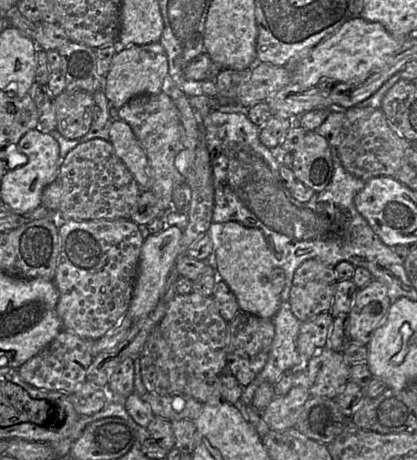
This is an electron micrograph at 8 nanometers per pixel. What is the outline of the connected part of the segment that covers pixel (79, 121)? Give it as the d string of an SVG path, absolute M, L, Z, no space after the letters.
M67 88L55 96L56 130L67 139L79 139L89 130L94 115L93 94Z

